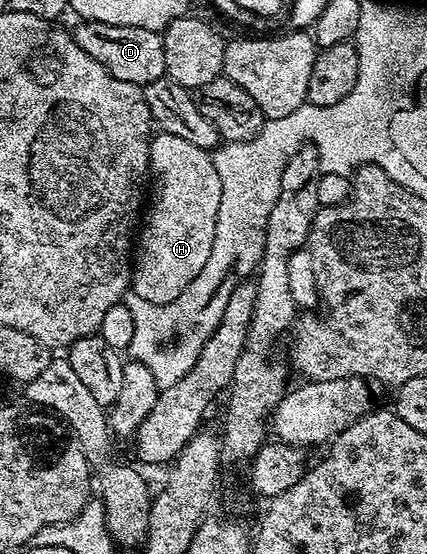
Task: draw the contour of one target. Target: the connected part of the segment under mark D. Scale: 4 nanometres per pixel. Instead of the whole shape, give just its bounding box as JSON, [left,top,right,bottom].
[74,20,166,87]

